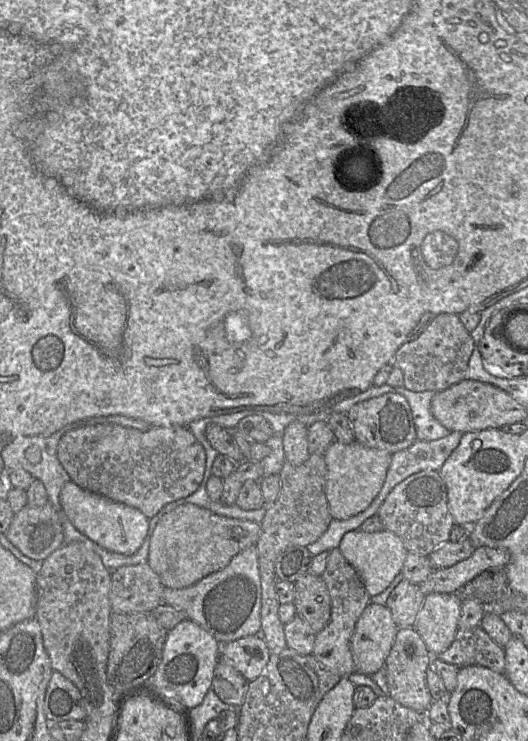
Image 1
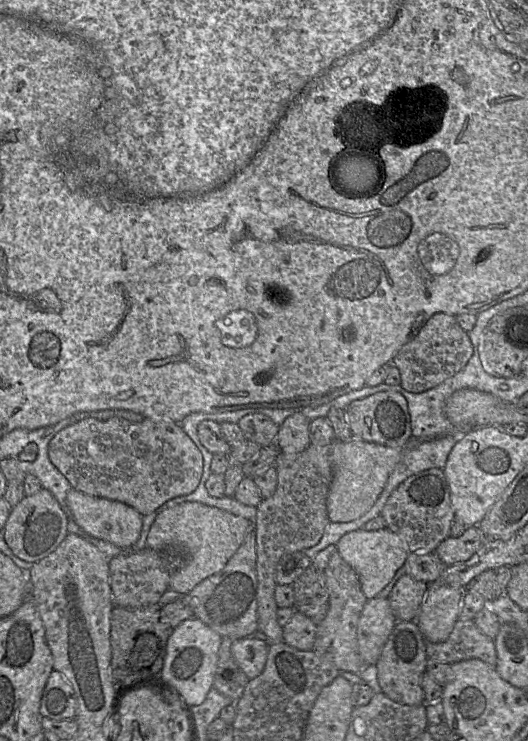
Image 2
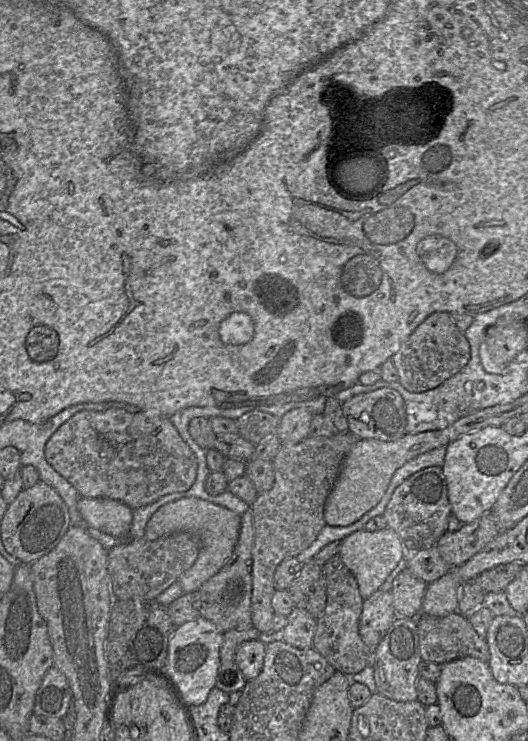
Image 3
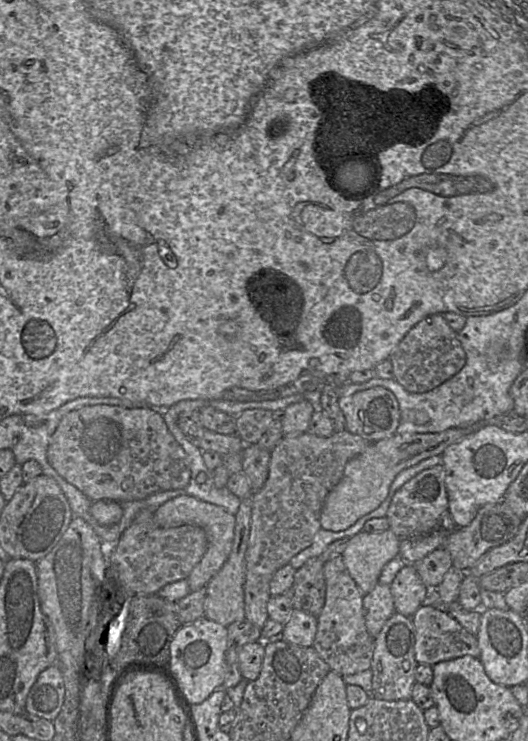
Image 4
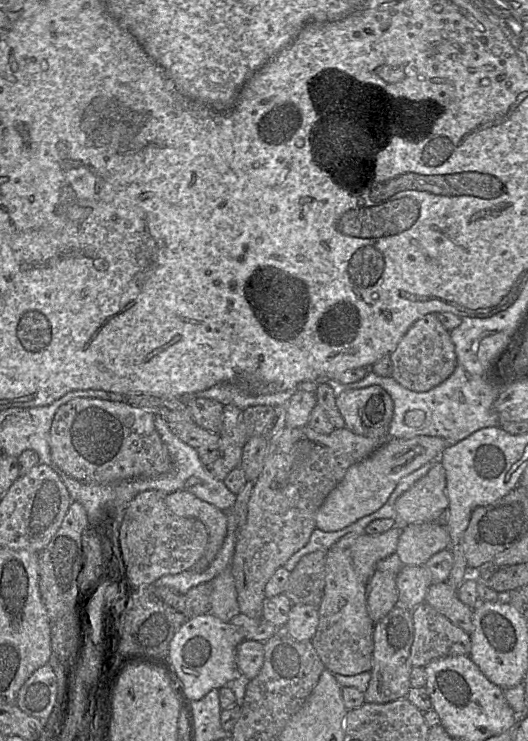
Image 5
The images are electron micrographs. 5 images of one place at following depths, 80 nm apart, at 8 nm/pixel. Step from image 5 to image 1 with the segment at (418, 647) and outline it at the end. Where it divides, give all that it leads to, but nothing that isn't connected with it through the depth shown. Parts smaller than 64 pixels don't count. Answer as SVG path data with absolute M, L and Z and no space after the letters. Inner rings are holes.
M480 626L458 629L450 647L438 659L458 668L479 665L495 672L505 672L504 647L499 646Z

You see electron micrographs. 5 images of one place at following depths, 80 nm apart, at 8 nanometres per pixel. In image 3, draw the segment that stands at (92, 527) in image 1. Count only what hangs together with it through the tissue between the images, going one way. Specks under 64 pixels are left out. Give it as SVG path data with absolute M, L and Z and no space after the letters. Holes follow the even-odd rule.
M80 497L77 509L89 526L119 538L128 534L133 520L133 509L109 498Z

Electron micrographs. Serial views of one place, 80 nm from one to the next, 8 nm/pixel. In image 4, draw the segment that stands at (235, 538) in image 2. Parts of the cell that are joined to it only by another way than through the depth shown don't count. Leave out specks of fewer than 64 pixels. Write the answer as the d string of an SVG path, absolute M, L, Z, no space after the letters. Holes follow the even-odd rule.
M184 494L162 504L154 512L154 521L158 526L165 528L185 524L196 525L206 532L208 538L207 550L187 578L191 591L206 587L208 582L219 572L230 555L234 540L235 516L218 505L201 501L193 496Z

